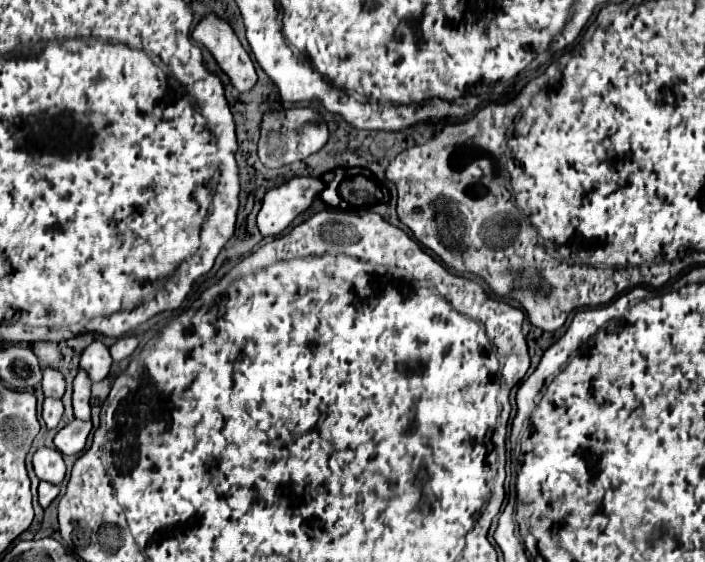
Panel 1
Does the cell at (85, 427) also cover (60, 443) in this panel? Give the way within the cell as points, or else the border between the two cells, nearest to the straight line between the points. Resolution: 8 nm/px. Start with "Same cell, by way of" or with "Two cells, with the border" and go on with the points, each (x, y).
Same cell, by way of (77, 440)

